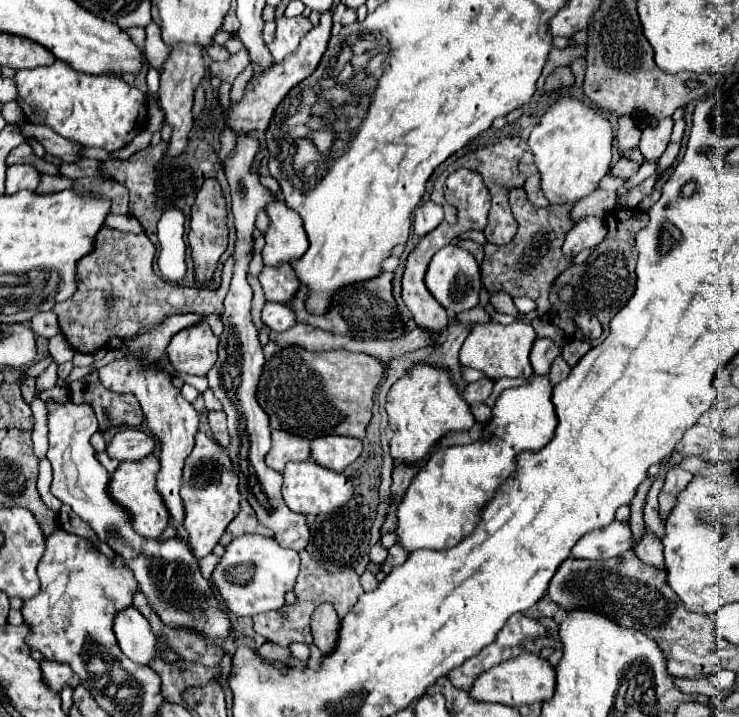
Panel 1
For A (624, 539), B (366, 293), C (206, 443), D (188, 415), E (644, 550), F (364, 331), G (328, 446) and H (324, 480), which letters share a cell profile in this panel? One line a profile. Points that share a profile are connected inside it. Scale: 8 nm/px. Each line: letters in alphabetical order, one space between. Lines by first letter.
A
B F
C
D
E
G
H

